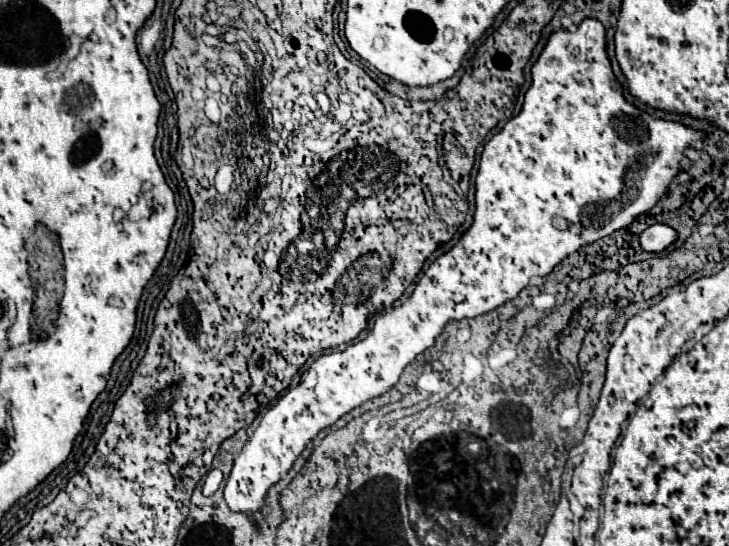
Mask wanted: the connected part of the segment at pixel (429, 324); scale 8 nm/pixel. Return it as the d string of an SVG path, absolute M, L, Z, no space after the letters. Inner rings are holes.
M584 20L584 22L578 26L576 32L564 30L564 32L552 34L550 40L548 40L548 44L546 44L546 48L544 48L544 52L542 52L542 56L540 56L538 62L532 66L532 86L530 86L530 90L526 92L526 100L524 100L522 112L520 112L518 116L514 116L512 120L508 120L506 126L504 126L490 142L486 142L486 146L484 146L482 160L480 160L480 170L478 170L478 176L476 176L476 212L474 212L474 224L472 224L472 226L468 228L468 232L460 238L460 244L456 244L448 254L442 254L440 258L436 258L436 260L430 264L430 268L428 268L428 270L422 274L422 278L418 280L418 284L416 284L412 296L410 296L408 300L404 300L402 306L390 310L390 314L386 312L384 316L380 316L380 318L376 320L374 328L370 330L370 334L368 334L364 340L360 340L360 342L348 346L346 350L338 350L338 352L332 352L332 354L324 354L324 356L320 356L318 360L314 360L314 364L302 374L302 382L300 382L294 390L288 390L288 392L286 392L266 414L264 414L264 418L260 420L260 424L258 424L258 428L254 430L252 438L246 442L246 446L244 446L244 448L240 450L240 454L236 456L234 466L232 466L232 472L230 472L228 480L226 480L226 486L224 486L224 500L226 500L228 508L230 508L230 510L236 510L236 512L246 512L246 510L250 510L250 512L256 514L256 512L262 508L262 500L264 500L264 494L268 492L268 488L280 480L280 474L286 474L286 472L290 470L292 462L294 462L294 460L298 458L298 454L306 448L306 444L308 444L324 426L334 424L342 414L354 410L354 408L360 406L360 404L364 404L368 398L382 396L386 390L390 390L390 388L398 382L398 378L400 378L404 366L408 366L420 352L424 352L426 348L434 346L434 340L436 340L436 336L444 330L446 322L450 322L450 320L462 320L462 318L474 318L474 316L480 316L480 314L484 314L484 312L490 312L490 310L498 308L500 304L504 304L504 302L516 298L516 296L520 294L520 290L528 286L528 280L530 280L532 276L546 276L546 274L550 274L552 268L554 268L558 262L562 262L562 260L564 260L566 256L570 256L572 252L580 250L584 244L590 244L590 242L596 242L596 240L600 240L600 238L604 238L604 236L610 236L612 232L616 232L616 230L626 228L628 224L632 224L636 216L640 216L640 214L644 214L644 212L650 212L650 208L652 208L662 196L666 196L666 190L668 190L670 180L678 174L678 164L680 164L680 160L684 158L684 156L682 156L682 150L686 150L690 142L702 140L702 138L704 138L702 132L696 132L696 130L686 128L686 126L682 126L682 124L678 124L678 122L672 122L672 120L654 118L654 116L650 116L648 112L642 112L642 110L638 110L636 106L632 106L632 104L626 102L626 98L622 96L622 88L620 88L620 84L616 82L616 78L614 78L610 60L608 60L608 56L606 56L604 26L602 26L600 22L596 22L596 20ZM554 216L566 218L566 228L558 228L558 230L556 230L556 228L552 226L552 218L554 218Z

